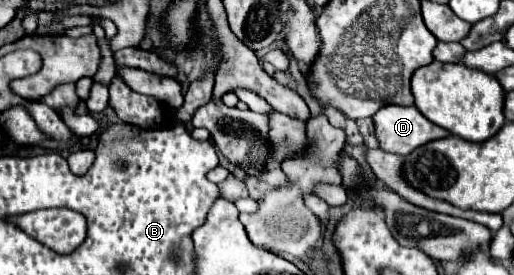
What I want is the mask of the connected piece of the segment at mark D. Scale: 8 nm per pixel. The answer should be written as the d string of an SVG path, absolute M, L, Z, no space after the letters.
M383 106L375 116L375 134L379 148L391 154L411 154L413 148L425 142L449 136L449 130L429 122L415 106Z

